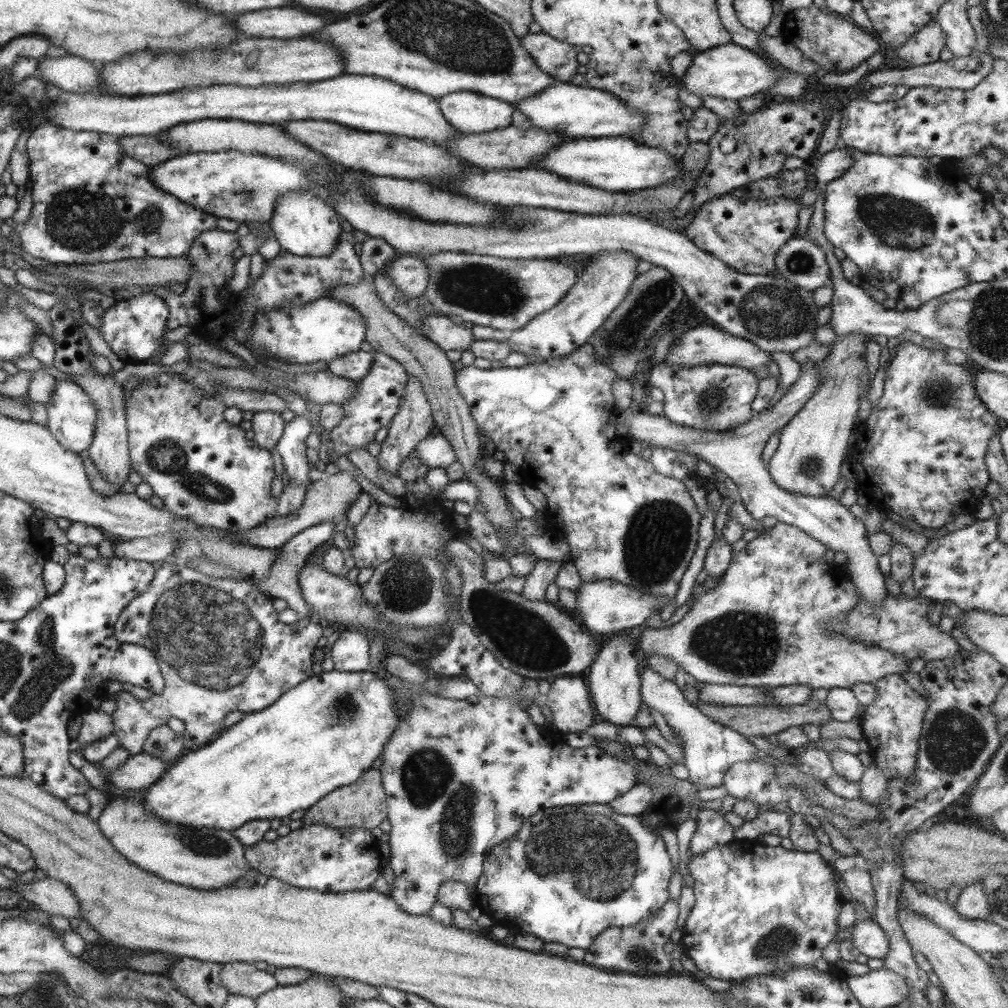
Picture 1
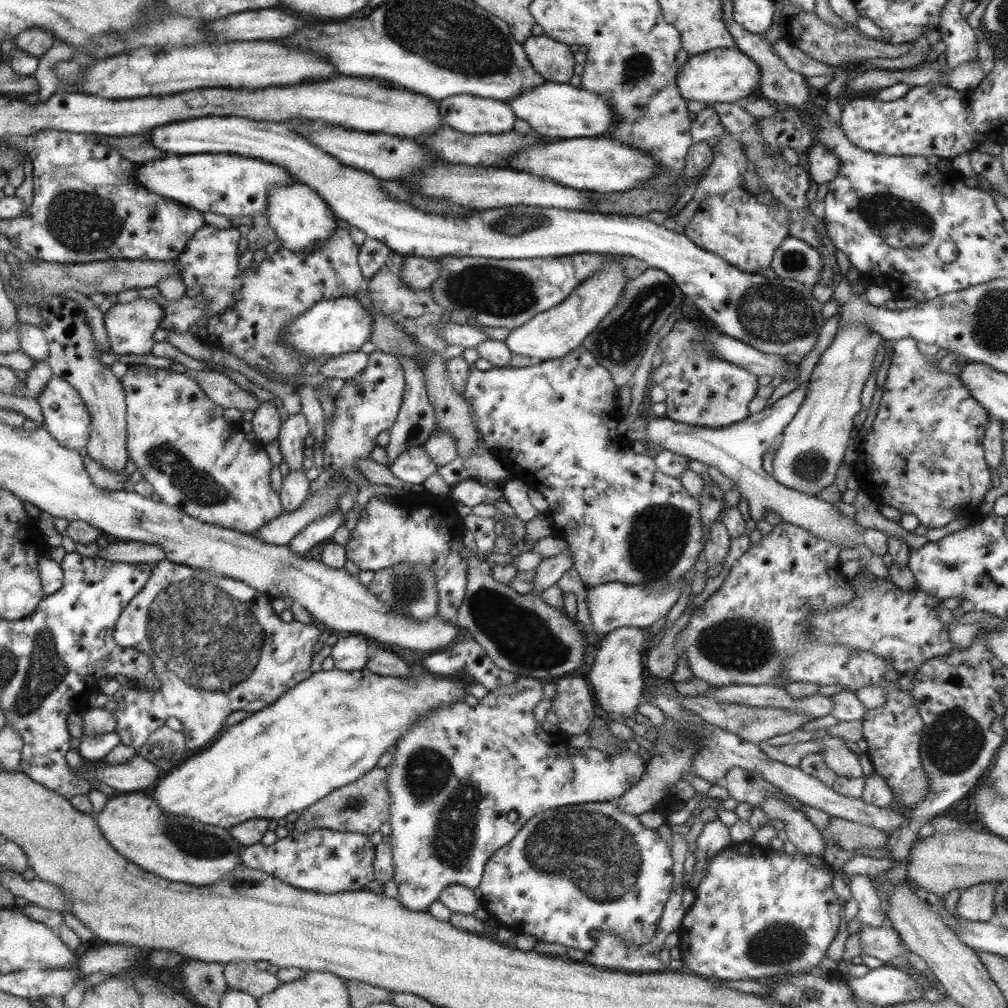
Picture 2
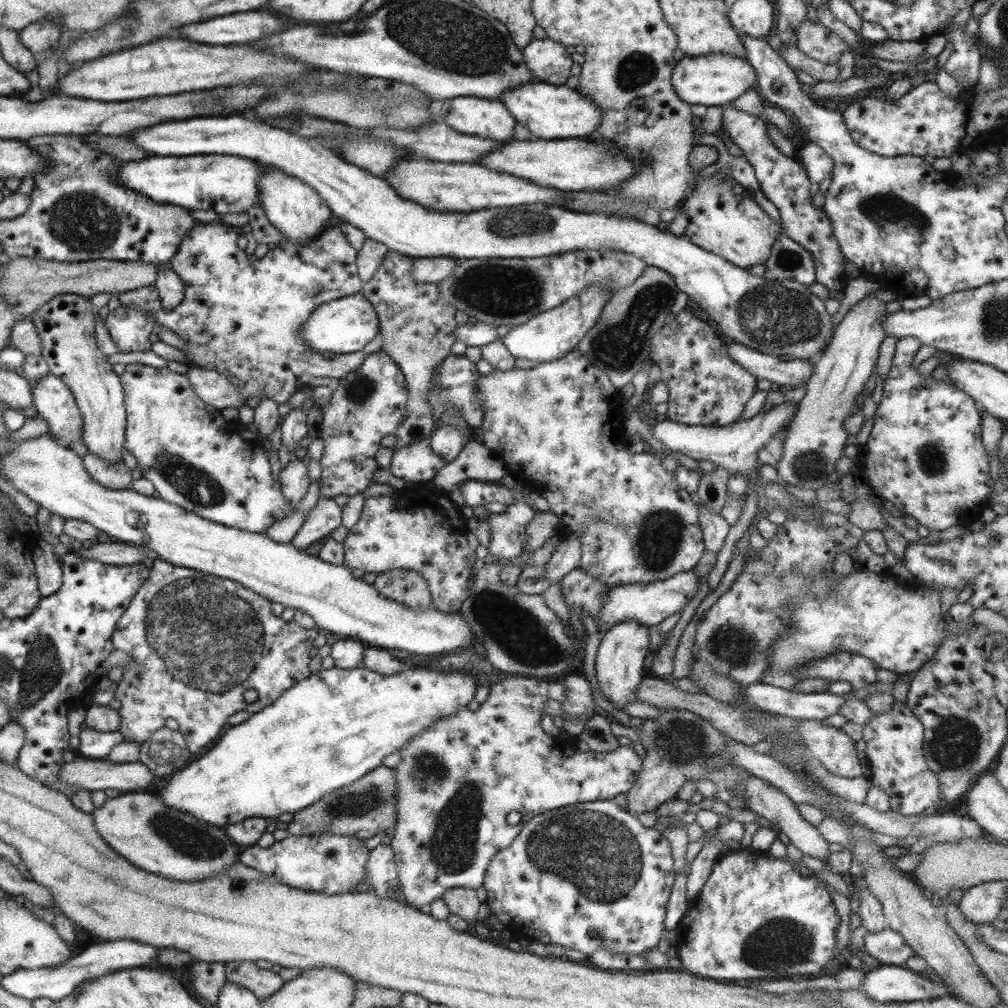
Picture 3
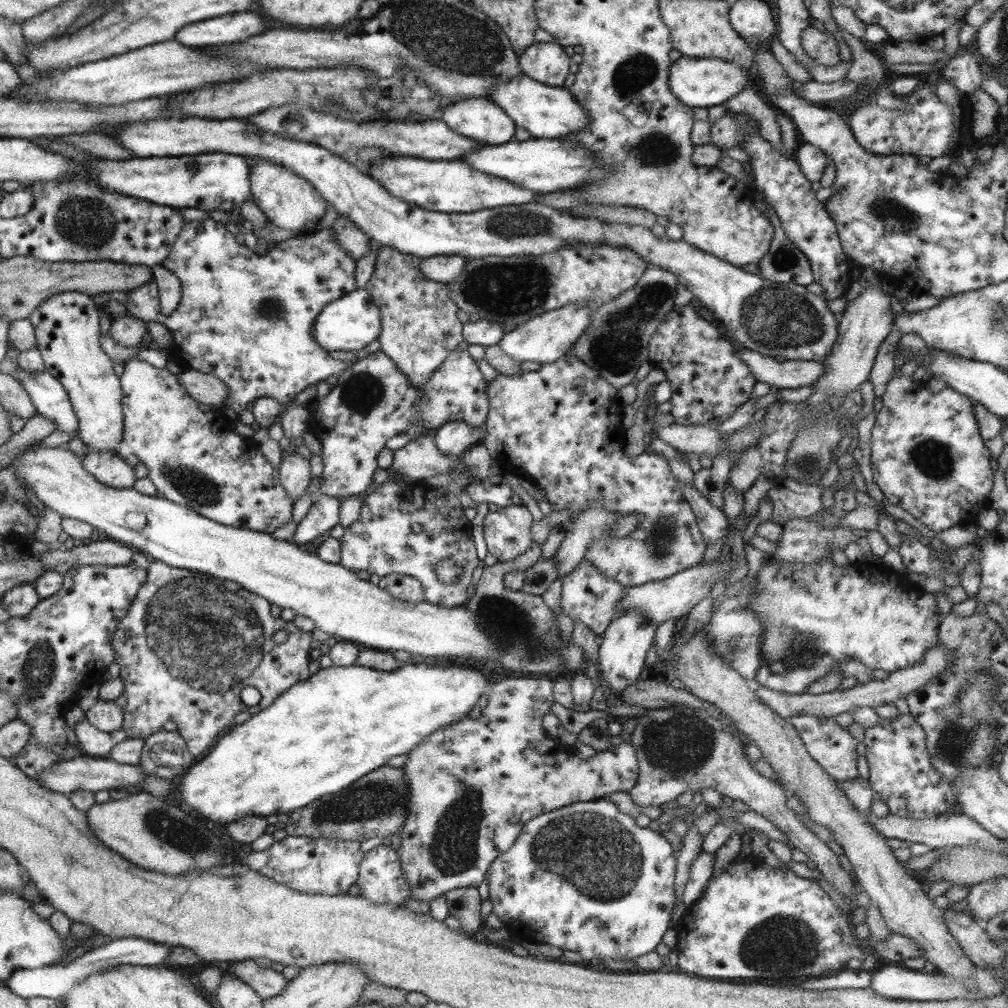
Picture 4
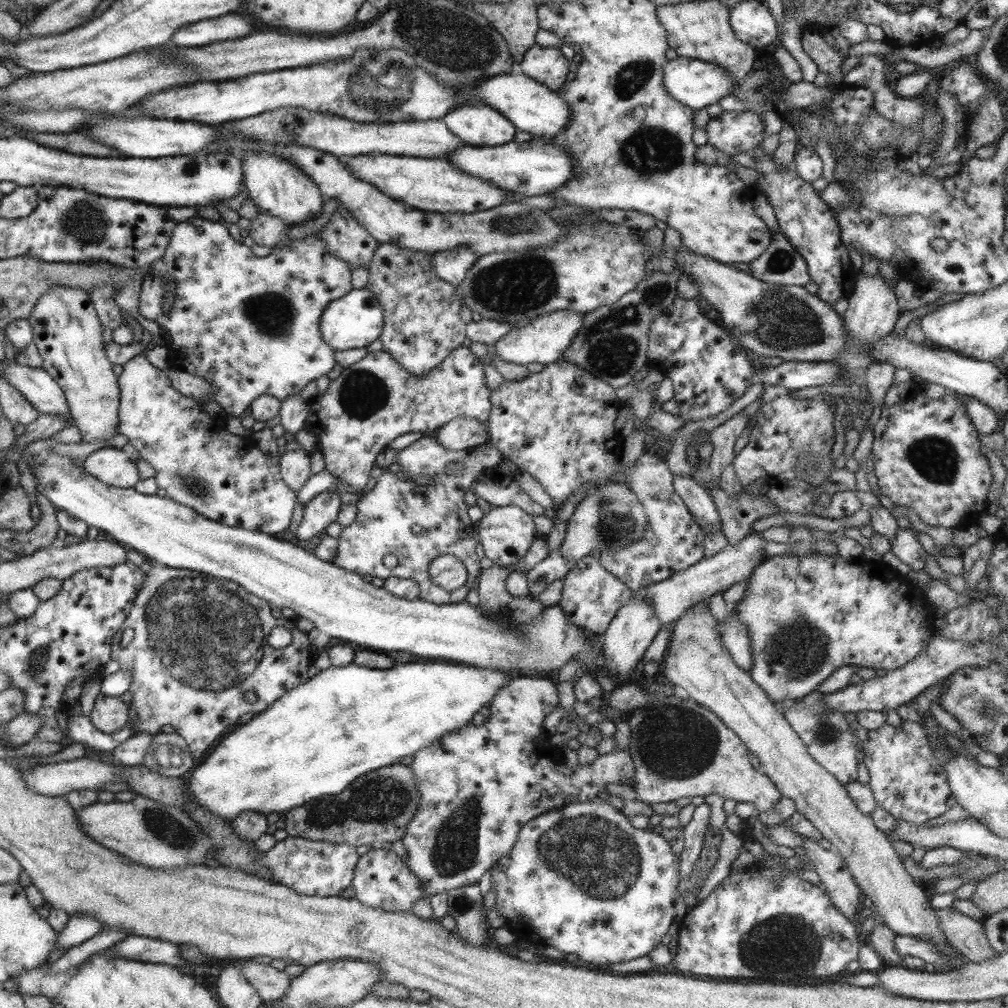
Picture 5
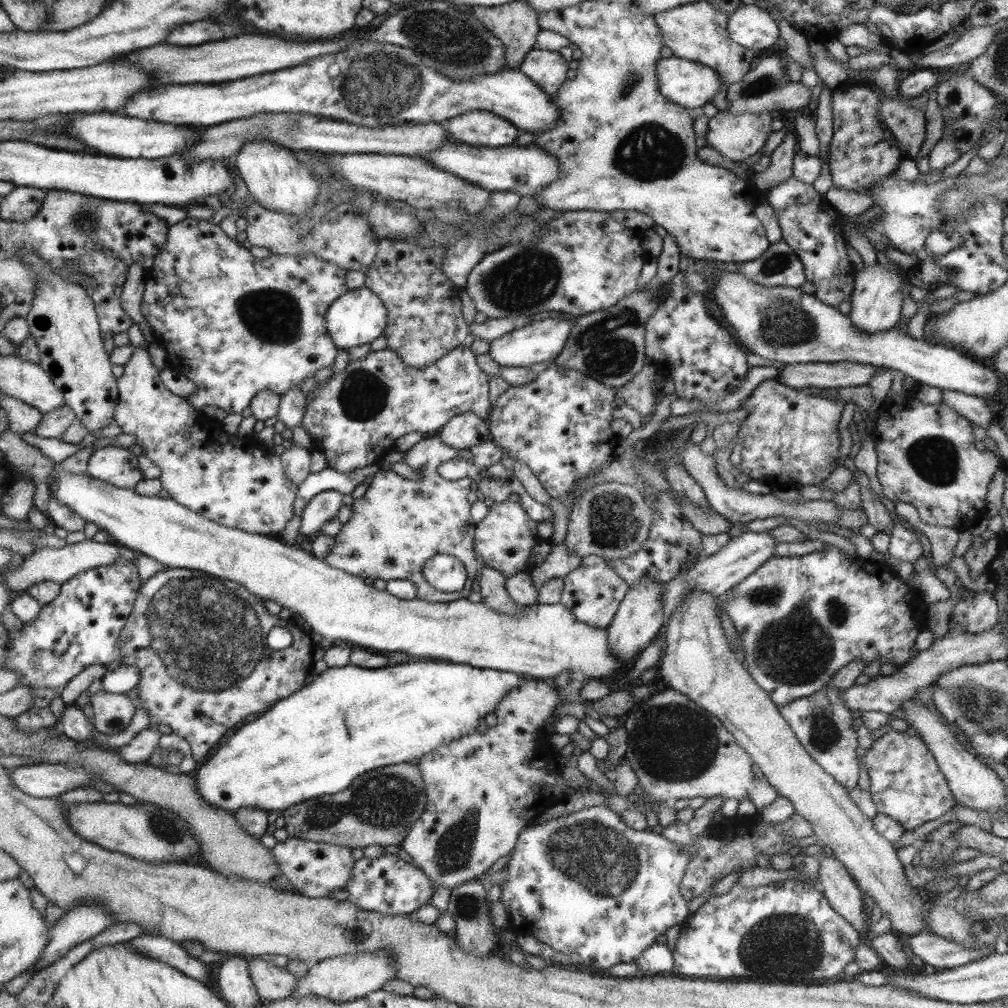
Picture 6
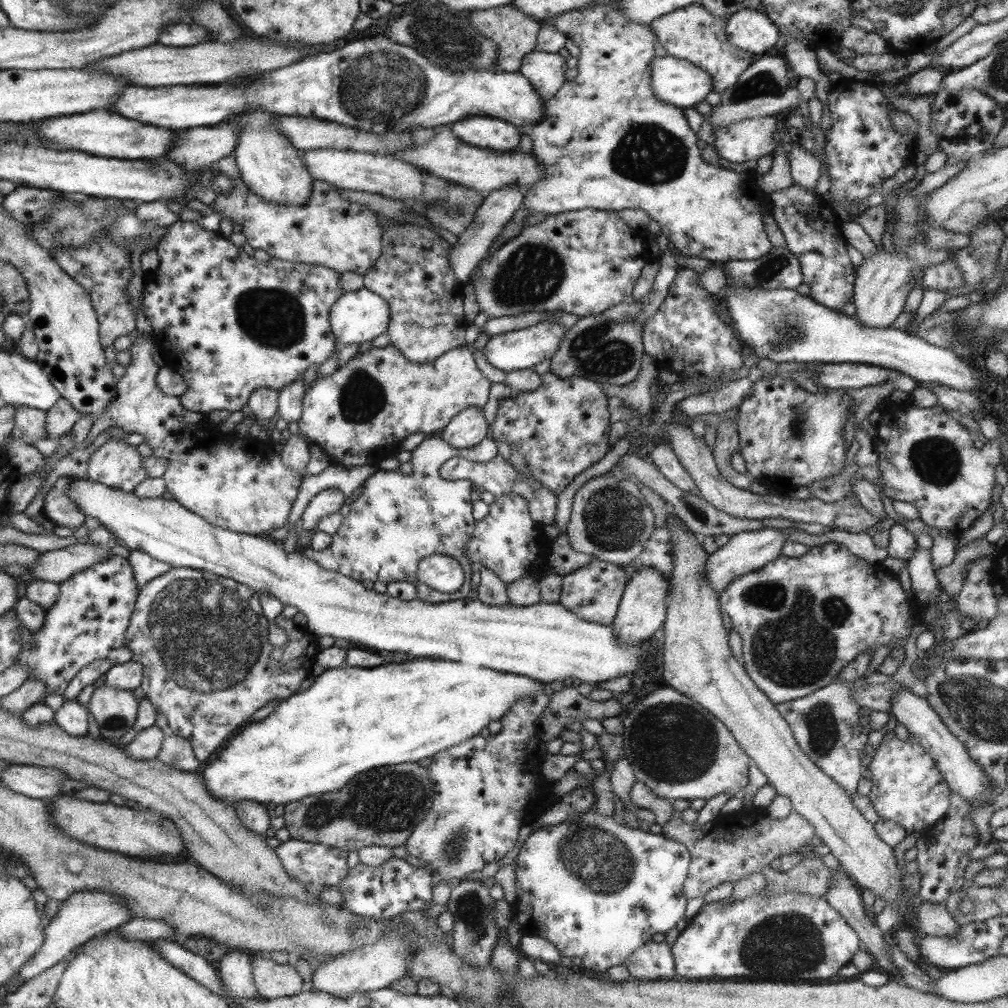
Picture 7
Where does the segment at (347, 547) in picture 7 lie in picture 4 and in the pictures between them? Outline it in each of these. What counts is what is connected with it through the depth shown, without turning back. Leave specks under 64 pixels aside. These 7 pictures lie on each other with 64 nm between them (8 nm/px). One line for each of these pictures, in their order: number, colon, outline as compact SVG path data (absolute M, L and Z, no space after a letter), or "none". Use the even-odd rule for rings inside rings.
4: M425 436L425 438L417 438L415 442L407 442L403 448L395 450L393 452L393 464L389 468L389 472L397 478L403 478L405 484L391 484L391 482L385 482L377 488L371 488L369 492L365 492L365 498L363 498L363 506L361 506L361 516L357 518L355 524L351 524L349 528L345 528L345 534L341 536L339 544L341 544L341 560L339 564L353 570L353 572L359 572L359 570L365 570L367 574L377 574L379 578L381 576L387 576L387 574L409 574L413 578L417 578L421 582L421 586L425 588L425 602L433 604L433 606L441 606L441 608L459 608L467 602L467 586L471 582L471 572L473 568L477 568L479 560L475 556L475 542L471 542L471 520L467 520L463 516L463 510L457 502L457 496L467 488L467 484L471 482L469 476L461 474L461 466L459 466L459 458L451 458L451 456L445 456L441 454L435 444L433 444L433 438ZM447 472L459 472L459 476L451 482L451 484L445 484L441 488L425 488L427 492L421 494L421 490L417 492L415 490L415 482L425 482L427 478L435 478L435 476L441 476L441 474L447 474ZM439 562L451 562L455 564L457 568L461 568L461 574L449 582L441 582L437 578L437 570L435 566Z
5: M419 438L409 448L397 452L401 474L429 476L431 482L421 486L385 470L379 480L371 482L369 490L361 498L355 498L357 516L351 526L343 528L337 536L337 554L333 564L355 574L369 574L371 578L409 578L421 588L419 598L437 606L459 604L473 592L473 578L481 572L479 558L475 556L473 524L467 518L463 494L471 492L471 486L483 474L483 470L495 470L501 464L499 450L491 446L477 446L469 450L451 452L437 444L433 438ZM449 466L457 466L457 472L447 474ZM437 556L457 556L467 570L467 582L457 590L441 590L429 578L429 564Z
6: M425 438L411 446L403 454L403 464L409 466L413 472L421 476L419 482L403 480L393 472L381 470L371 480L369 488L365 490L363 498L349 500L353 510L351 520L341 526L339 534L335 536L337 546L329 552L329 556L321 558L329 566L355 574L359 578L379 578L379 580L409 580L417 586L417 600L433 602L433 604L449 604L455 600L469 600L471 598L471 584L475 580L475 572L479 568L475 558L475 524L469 516L469 502L467 494L475 488L473 480L443 480L437 474L437 468L445 462L455 458L465 460L467 464L475 466L477 470L495 466L501 462L503 452L491 440L481 442L479 446L471 446L469 450L455 450L445 446L439 438ZM437 554L449 554L463 562L467 570L467 582L461 592L439 592L435 590L423 576L425 562Z

